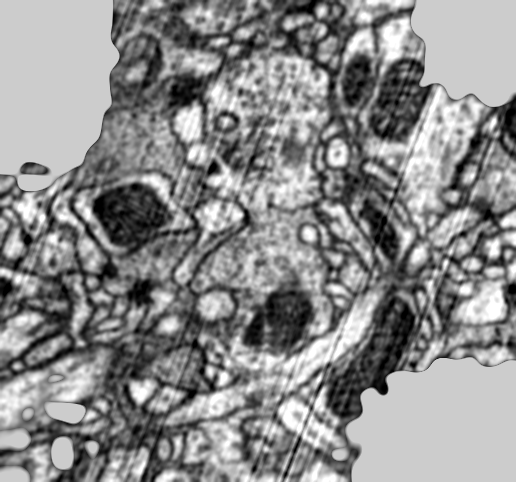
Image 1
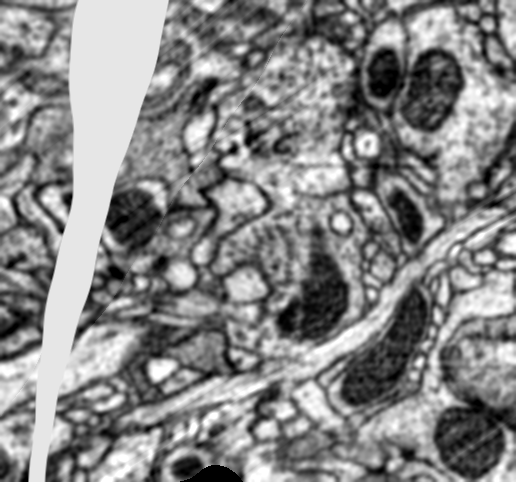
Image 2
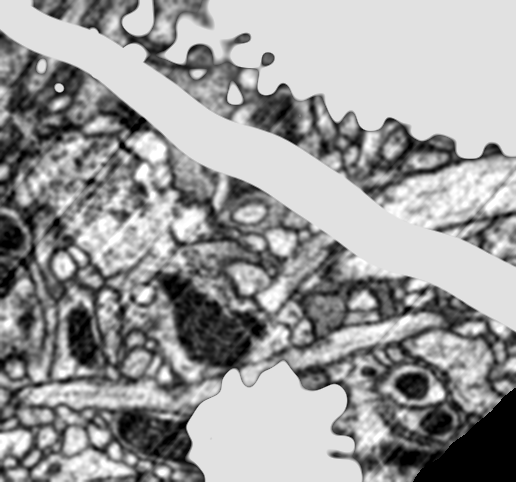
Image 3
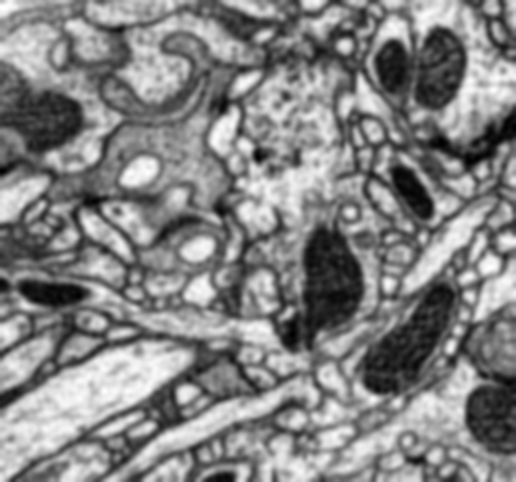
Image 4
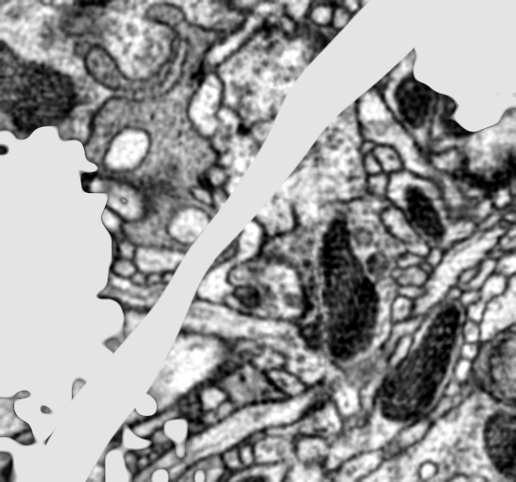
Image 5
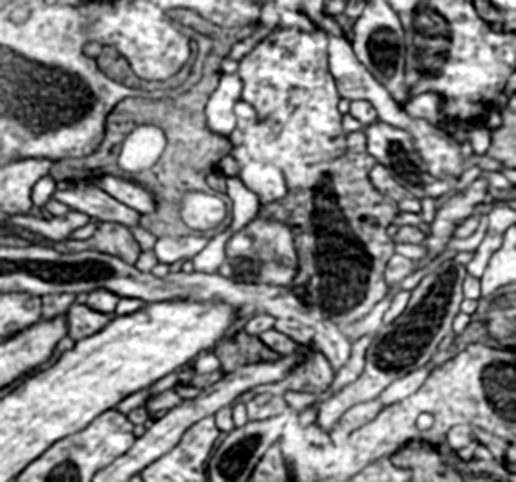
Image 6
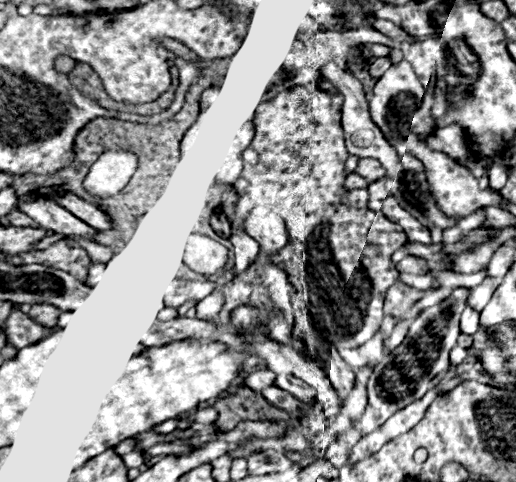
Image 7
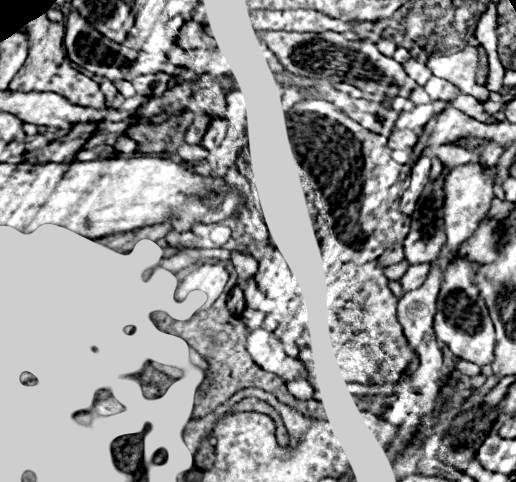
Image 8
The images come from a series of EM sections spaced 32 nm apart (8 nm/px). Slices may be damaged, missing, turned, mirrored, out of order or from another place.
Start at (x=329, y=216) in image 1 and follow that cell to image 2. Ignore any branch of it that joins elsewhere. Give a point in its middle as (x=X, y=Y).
(x=377, y=220)

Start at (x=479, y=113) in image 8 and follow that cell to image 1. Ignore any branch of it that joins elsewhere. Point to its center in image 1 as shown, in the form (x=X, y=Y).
(x=474, y=263)

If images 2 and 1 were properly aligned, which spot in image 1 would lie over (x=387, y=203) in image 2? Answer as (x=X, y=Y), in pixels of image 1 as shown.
(x=355, y=212)

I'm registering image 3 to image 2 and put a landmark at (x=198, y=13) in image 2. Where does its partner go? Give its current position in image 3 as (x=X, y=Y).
(x=95, y=5)

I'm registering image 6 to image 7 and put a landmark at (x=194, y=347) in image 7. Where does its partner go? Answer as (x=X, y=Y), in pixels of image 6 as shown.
(x=192, y=299)

